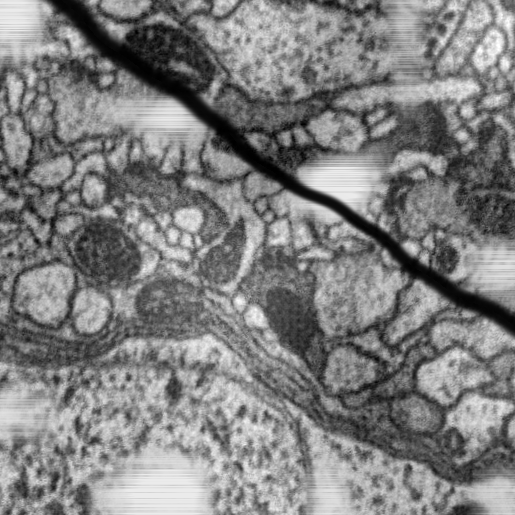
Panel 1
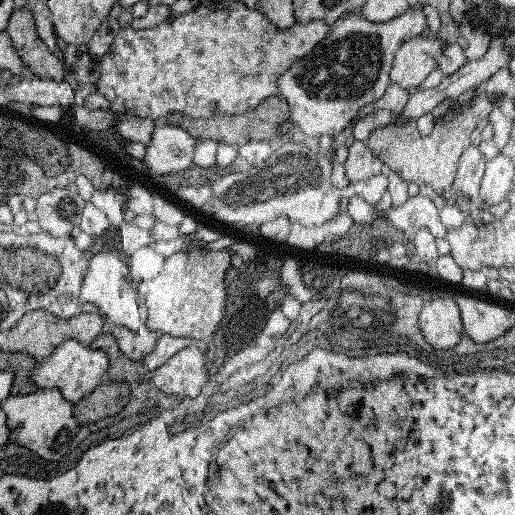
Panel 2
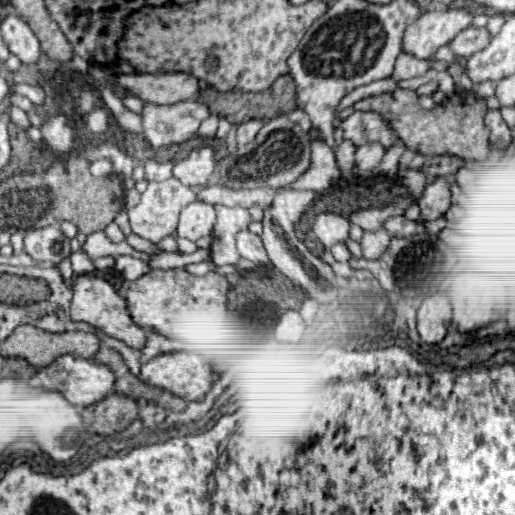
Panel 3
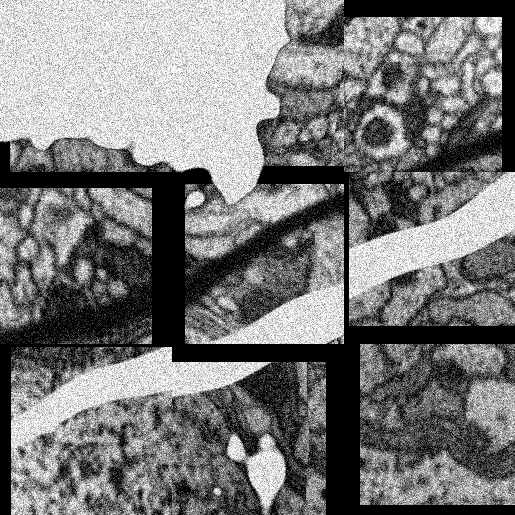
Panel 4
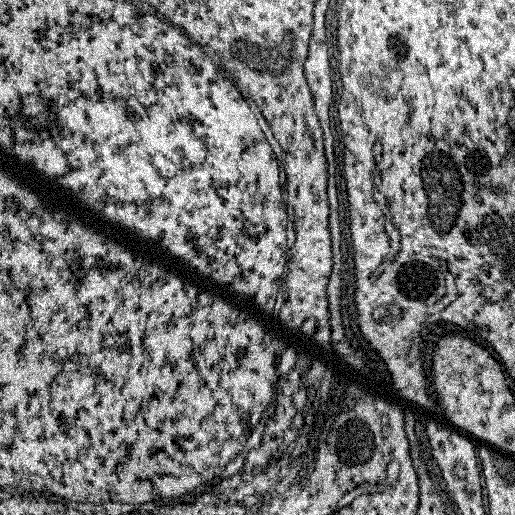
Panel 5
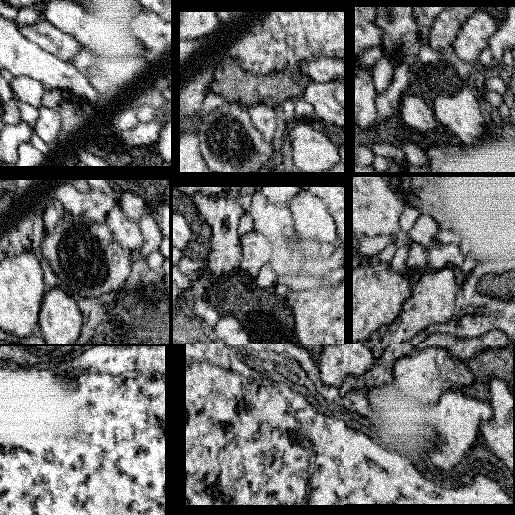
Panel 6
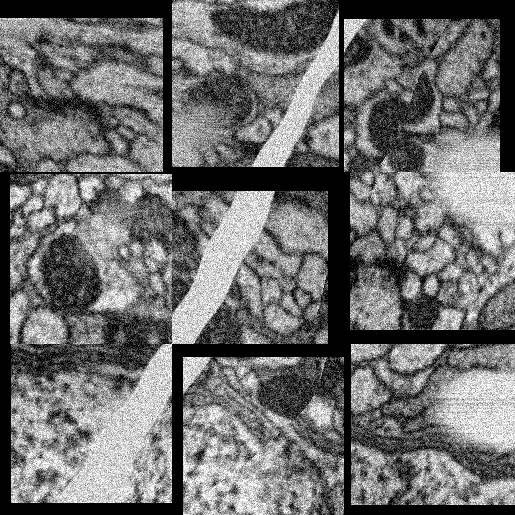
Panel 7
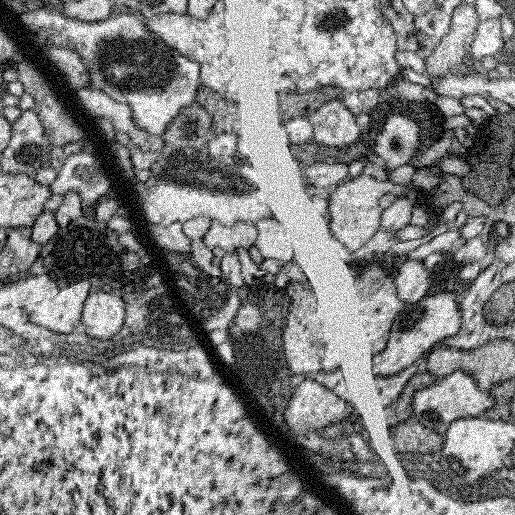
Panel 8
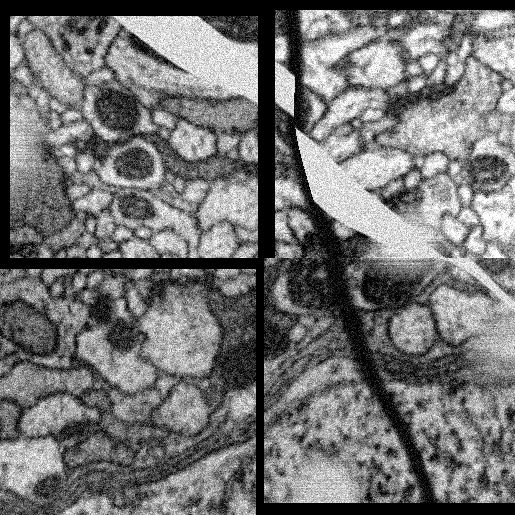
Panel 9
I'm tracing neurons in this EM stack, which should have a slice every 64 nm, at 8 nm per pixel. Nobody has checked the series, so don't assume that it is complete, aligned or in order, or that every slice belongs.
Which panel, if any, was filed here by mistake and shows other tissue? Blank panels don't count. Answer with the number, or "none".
5

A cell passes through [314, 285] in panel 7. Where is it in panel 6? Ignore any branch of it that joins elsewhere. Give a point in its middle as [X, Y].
[312, 219]

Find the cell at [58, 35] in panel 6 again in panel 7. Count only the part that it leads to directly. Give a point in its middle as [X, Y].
[72, 59]

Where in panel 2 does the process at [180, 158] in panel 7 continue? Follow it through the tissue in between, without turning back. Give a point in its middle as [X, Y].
[360, 161]

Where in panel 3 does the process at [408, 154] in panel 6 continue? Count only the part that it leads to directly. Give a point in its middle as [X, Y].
[104, 167]

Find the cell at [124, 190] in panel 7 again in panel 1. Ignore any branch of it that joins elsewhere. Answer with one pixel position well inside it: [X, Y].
[172, 165]

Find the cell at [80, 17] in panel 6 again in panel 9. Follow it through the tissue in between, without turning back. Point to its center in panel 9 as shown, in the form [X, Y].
[376, 66]

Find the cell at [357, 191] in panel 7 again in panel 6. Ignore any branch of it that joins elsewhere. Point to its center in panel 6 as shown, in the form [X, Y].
[312, 151]

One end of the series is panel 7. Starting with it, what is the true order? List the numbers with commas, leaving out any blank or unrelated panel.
7, 9, 4, 8, 2, 1, 3, 6

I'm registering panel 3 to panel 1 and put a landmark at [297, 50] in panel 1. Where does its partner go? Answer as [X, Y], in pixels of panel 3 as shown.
[224, 38]

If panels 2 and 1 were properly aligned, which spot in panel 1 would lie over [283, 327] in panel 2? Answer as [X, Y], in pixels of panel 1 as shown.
[247, 324]

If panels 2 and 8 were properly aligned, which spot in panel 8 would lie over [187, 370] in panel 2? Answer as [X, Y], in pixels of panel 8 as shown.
[310, 400]

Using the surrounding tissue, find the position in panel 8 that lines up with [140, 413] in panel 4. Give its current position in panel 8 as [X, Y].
[143, 399]

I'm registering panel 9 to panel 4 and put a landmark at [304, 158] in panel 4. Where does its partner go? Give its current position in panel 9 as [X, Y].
[234, 174]

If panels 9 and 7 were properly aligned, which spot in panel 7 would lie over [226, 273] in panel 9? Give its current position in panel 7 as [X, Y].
[293, 311]

